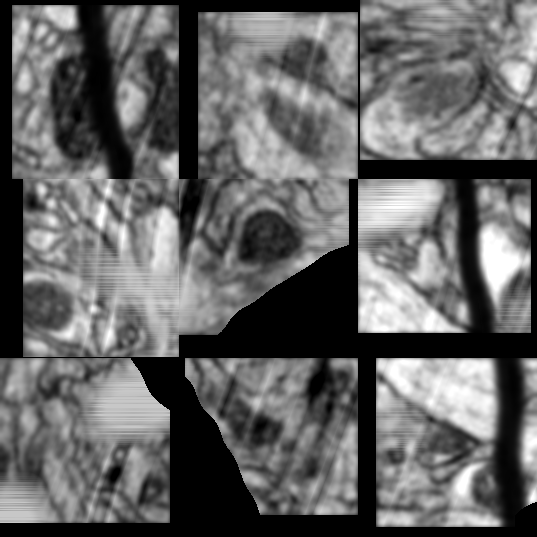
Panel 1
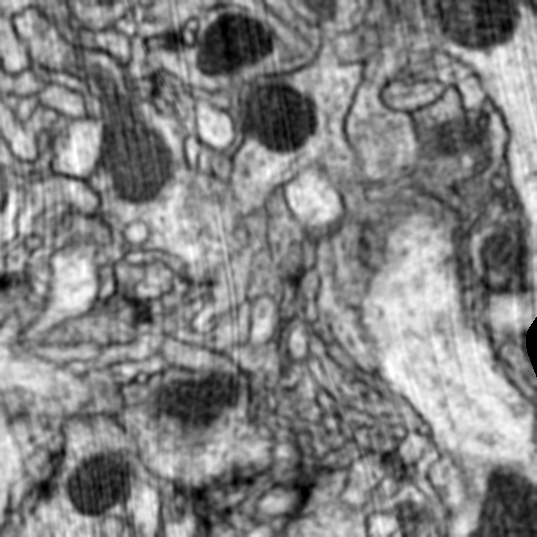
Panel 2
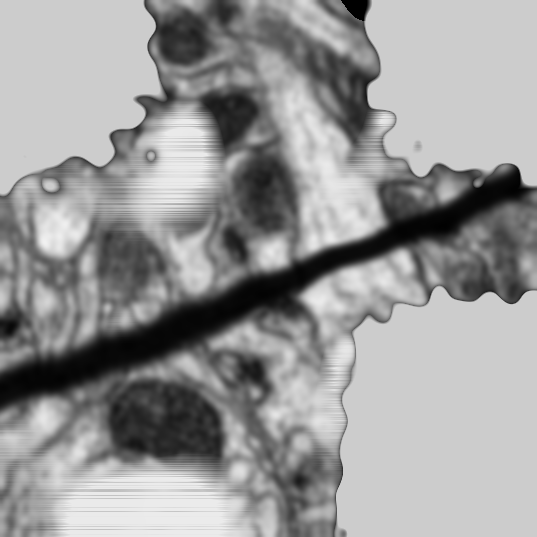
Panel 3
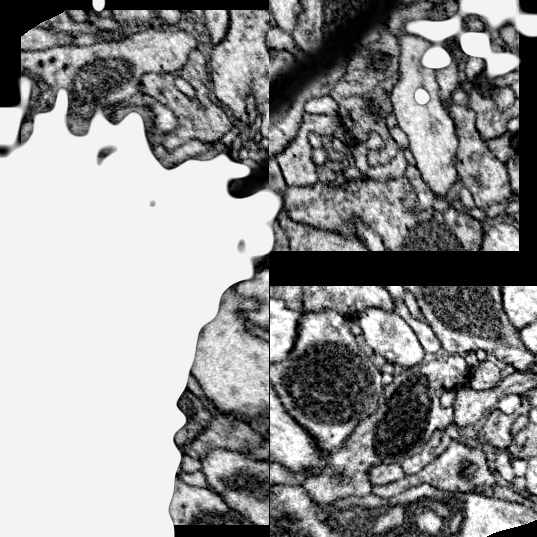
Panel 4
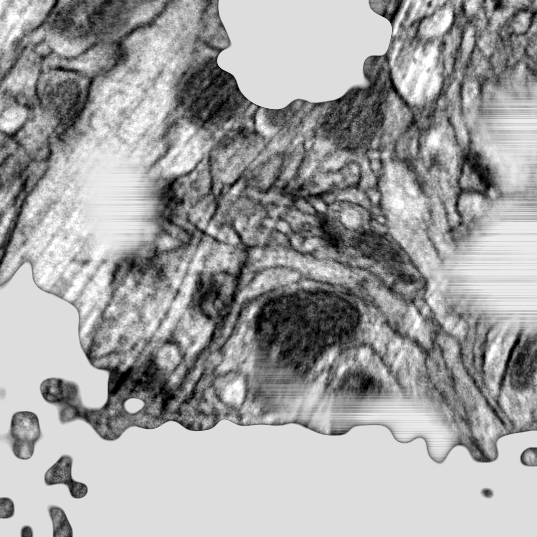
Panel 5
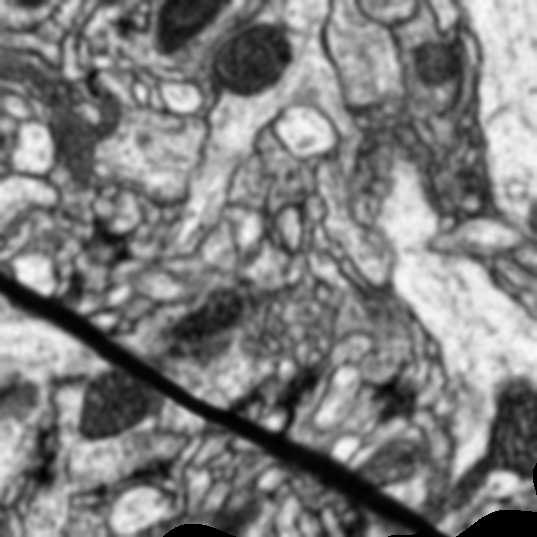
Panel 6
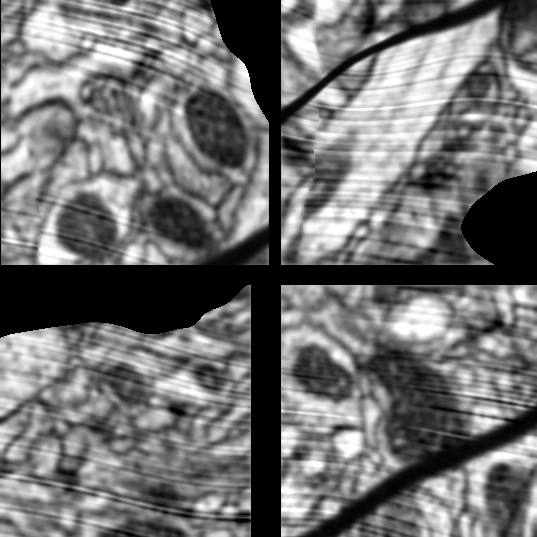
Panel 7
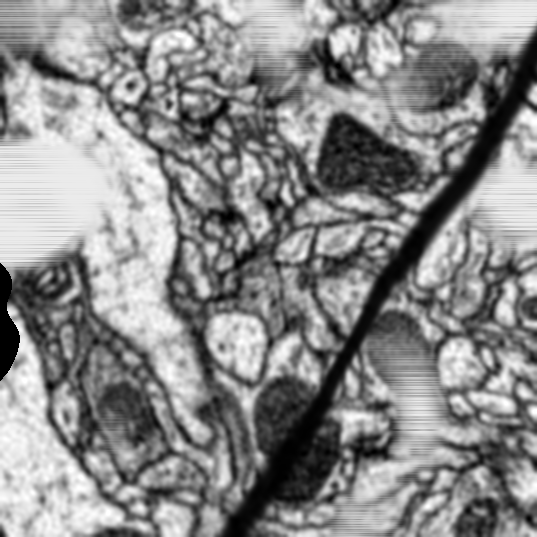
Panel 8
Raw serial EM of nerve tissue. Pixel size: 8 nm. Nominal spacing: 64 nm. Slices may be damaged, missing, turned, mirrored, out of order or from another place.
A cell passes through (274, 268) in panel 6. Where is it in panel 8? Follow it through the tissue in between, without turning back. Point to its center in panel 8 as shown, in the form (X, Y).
(313, 210)

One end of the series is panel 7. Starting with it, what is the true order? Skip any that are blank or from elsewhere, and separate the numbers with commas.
7, 1, 3, 5, 4, 8, 2, 6

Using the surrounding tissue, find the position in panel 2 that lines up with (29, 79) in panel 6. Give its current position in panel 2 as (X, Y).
(94, 77)

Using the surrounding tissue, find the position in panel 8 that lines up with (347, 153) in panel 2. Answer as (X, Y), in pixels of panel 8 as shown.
(213, 395)

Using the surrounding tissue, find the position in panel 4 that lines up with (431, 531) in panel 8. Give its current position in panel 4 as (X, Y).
(528, 446)

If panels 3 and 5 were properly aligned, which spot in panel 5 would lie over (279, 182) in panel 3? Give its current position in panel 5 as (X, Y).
(201, 81)

